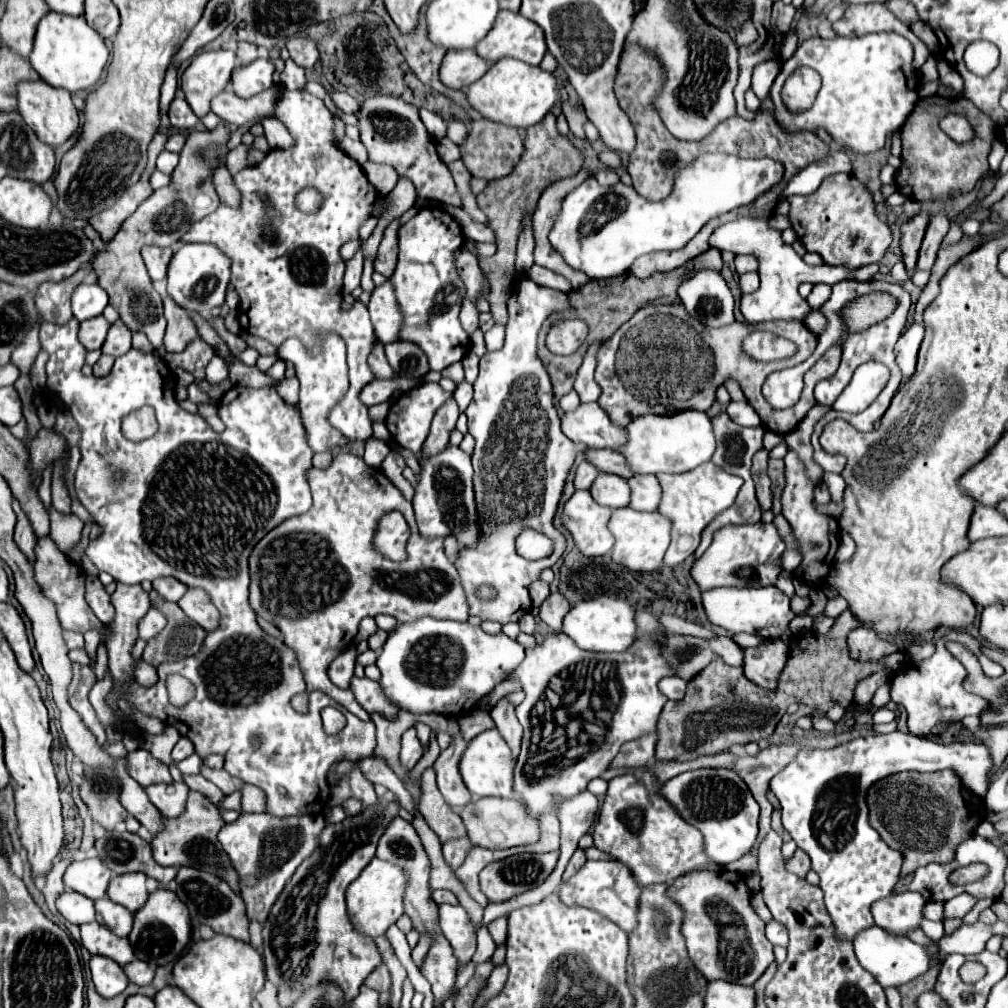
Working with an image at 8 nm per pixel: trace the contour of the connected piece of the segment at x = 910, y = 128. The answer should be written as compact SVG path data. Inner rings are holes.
M918 100L902 126L902 166L896 172L896 190L914 200L946 198L950 192L970 192L988 172L988 152L994 138L994 122L970 100ZM948 114L962 114L976 132L968 144L958 144L944 134L938 122Z

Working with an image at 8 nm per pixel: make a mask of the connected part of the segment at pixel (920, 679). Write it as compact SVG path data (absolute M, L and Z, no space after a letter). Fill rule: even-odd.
M950 630L944 638L940 638L936 642L936 652L922 660L920 664L914 664L912 668L898 672L894 676L894 680L890 682L890 700L894 704L902 704L908 712L908 730L916 736L926 736L926 734L938 734L944 732L948 722L960 722L964 716L978 716L982 714L984 708L990 708L990 704L986 704L986 700L982 700L980 696L970 696L964 688L962 682L966 678L966 668L952 658L952 654L946 650L946 640L958 640L962 642L966 648L970 648L976 658L980 660L980 666L984 670L984 674L988 676L1000 676L1004 672L1004 668L996 662L992 662L990 658L986 658L980 652L980 642L974 640L970 634L960 632L960 630Z

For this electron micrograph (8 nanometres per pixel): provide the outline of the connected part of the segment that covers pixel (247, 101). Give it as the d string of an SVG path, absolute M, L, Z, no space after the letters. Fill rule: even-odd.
M274 84L266 92L260 92L252 98L240 98L234 92L224 90L218 96L214 96L212 112L222 120L226 120L228 124L236 124L236 126L244 126L248 122L258 124L264 118L276 116L274 110L282 98L282 92L284 92L282 84Z

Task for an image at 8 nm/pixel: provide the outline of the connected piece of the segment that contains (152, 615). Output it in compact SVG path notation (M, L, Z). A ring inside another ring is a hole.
M150 608L148 614L146 614L146 616L140 620L140 624L138 624L140 638L142 638L142 640L150 640L150 638L156 636L164 626L166 626L166 618L164 618L156 608Z

